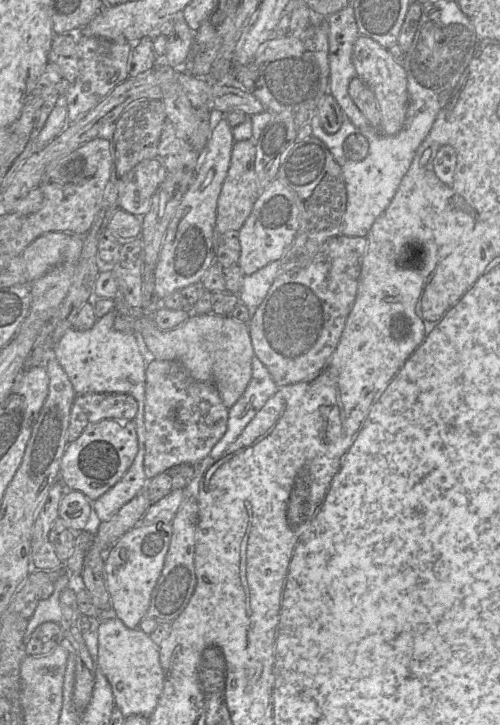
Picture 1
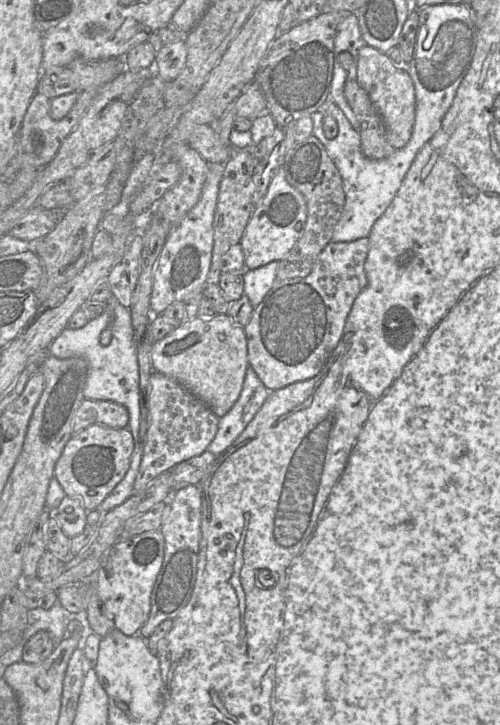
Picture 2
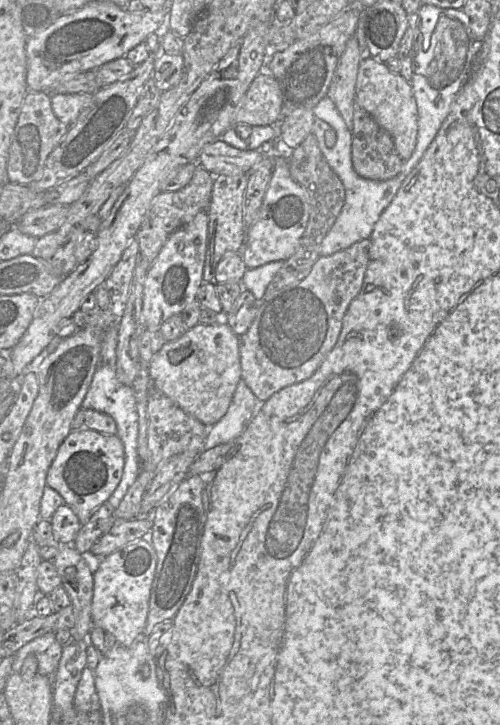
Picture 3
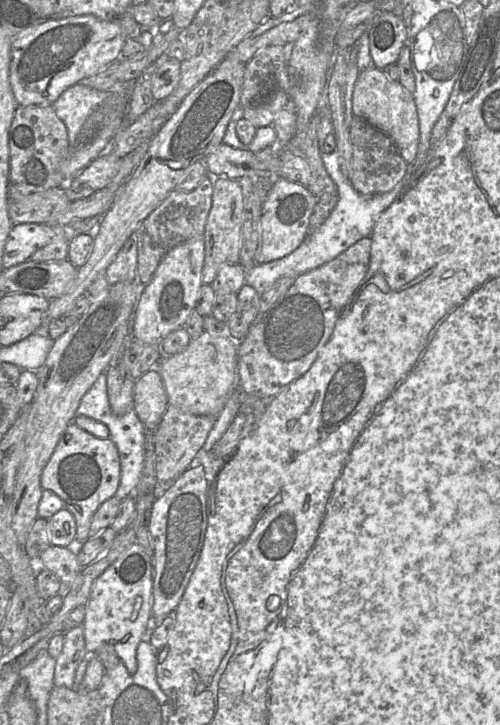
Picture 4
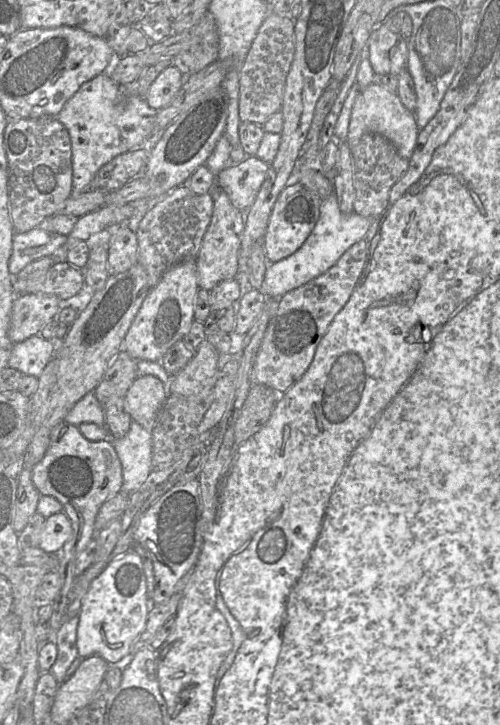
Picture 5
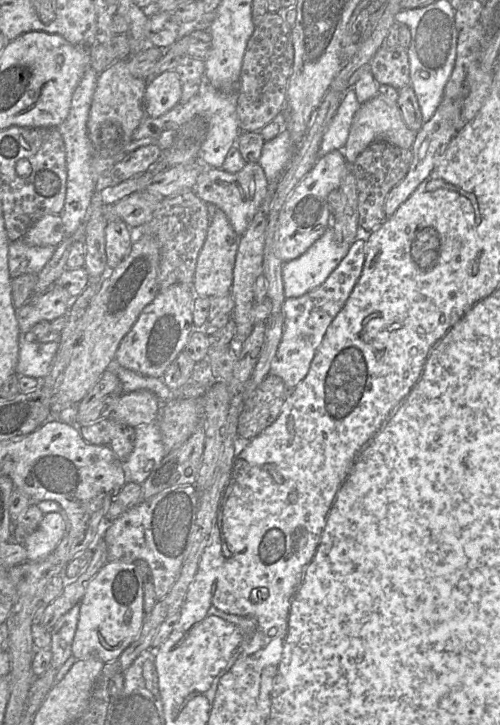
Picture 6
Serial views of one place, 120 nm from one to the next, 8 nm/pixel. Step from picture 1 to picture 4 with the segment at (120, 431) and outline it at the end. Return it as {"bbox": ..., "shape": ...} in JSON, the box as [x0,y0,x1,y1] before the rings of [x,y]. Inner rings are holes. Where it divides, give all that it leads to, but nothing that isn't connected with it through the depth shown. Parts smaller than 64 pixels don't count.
{"bbox":[40,422,120,544],"shape":[[[72,422],[67,426],[49,462],[43,469],[40,481],[43,490],[53,491],[63,500],[65,509],[73,515],[76,522],[76,539],[74,543],[82,544],[89,538],[93,515],[103,502],[115,496],[119,487],[120,458],[117,447],[111,439],[97,438]]]}

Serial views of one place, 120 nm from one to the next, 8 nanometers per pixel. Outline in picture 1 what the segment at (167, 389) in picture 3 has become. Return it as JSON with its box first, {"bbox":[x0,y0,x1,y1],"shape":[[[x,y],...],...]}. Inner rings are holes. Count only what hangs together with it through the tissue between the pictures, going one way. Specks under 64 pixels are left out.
{"bbox":[134,312,254,409],"shape":[[[213,312],[204,315],[191,314],[183,324],[171,330],[161,330],[153,318],[141,316],[134,319],[134,331],[140,333],[148,351],[155,359],[178,361],[195,380],[212,383],[228,409],[242,396],[251,380],[254,350],[248,323],[238,322],[231,315],[217,315]]]}

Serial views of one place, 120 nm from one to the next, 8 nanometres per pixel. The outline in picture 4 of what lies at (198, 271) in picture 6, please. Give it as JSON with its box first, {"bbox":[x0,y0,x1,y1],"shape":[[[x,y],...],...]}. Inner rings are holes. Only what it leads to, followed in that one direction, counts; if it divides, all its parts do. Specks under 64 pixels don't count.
{"bbox":[201,176,245,284],"shape":[[[224,176],[214,178],[212,205],[203,232],[204,262],[201,274],[203,284],[211,284],[222,264],[235,264],[240,260],[241,229],[243,224],[245,183]]]}

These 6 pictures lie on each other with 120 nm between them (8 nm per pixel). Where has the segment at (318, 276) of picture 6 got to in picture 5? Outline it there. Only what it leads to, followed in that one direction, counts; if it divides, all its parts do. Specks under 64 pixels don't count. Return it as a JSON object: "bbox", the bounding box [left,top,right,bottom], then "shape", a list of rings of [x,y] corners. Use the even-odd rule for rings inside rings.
{"bbox":[258,193,372,299],"shape":[[[331,193],[321,201],[319,218],[302,246],[292,255],[268,264],[262,287],[258,290],[261,290],[268,299],[279,299],[285,293],[322,275],[353,244],[365,239],[372,220],[355,212],[343,213],[339,208],[336,195]]]}

